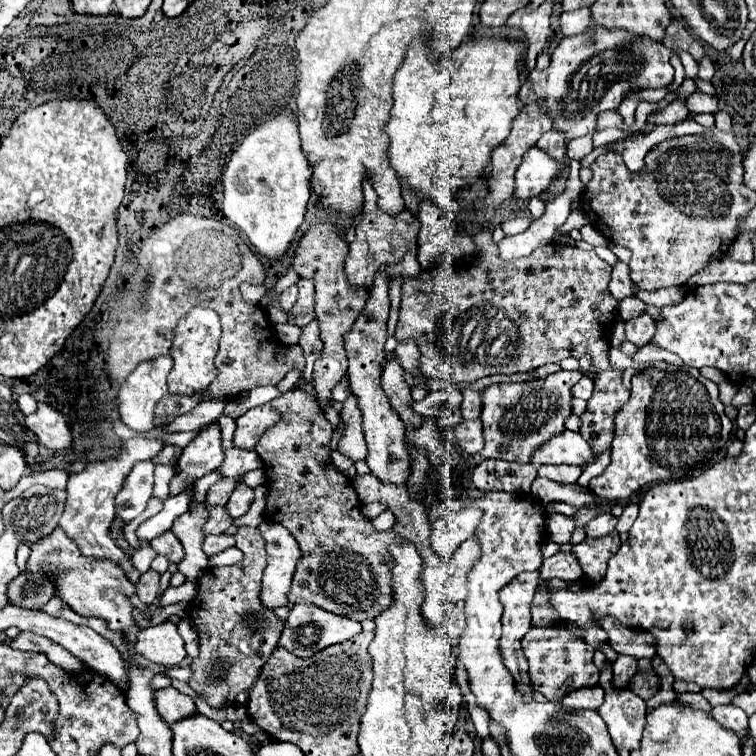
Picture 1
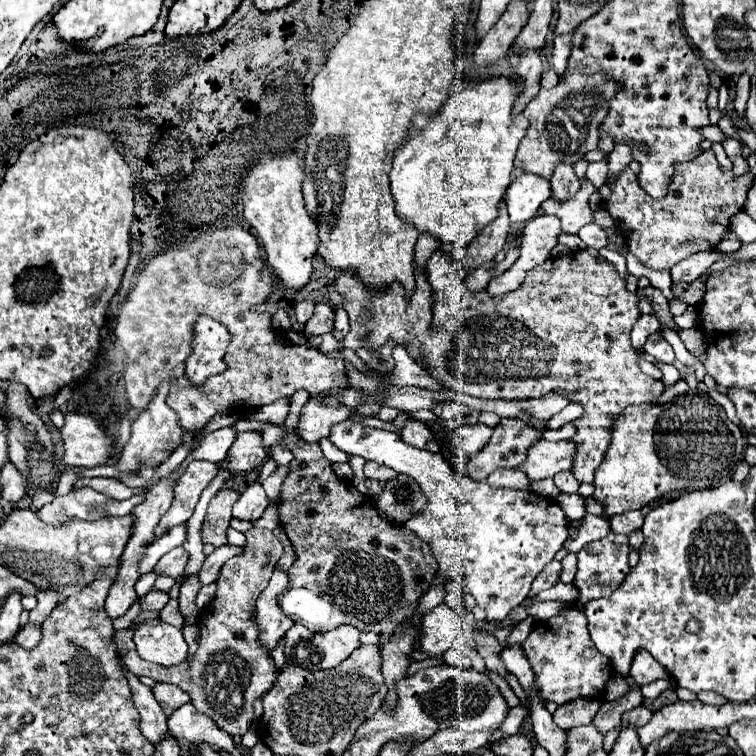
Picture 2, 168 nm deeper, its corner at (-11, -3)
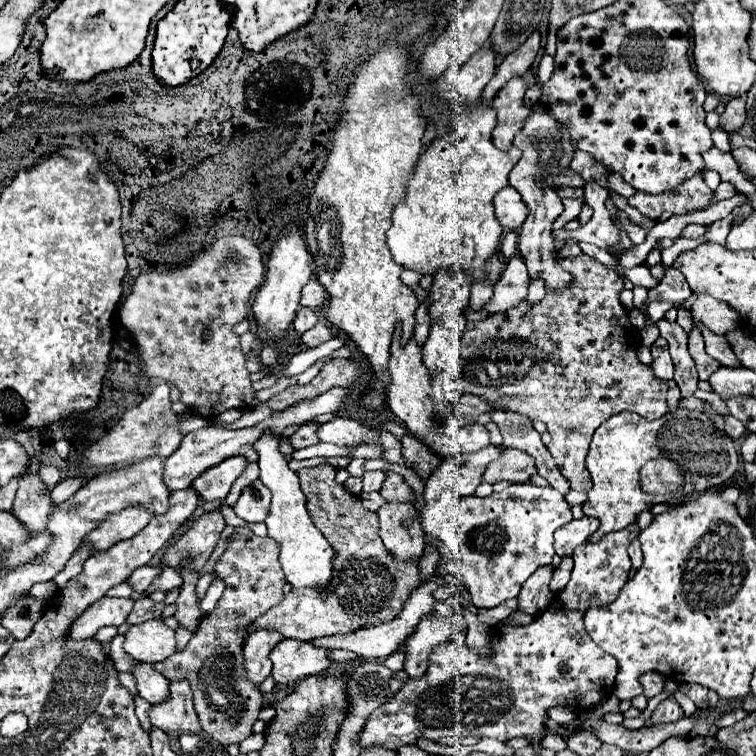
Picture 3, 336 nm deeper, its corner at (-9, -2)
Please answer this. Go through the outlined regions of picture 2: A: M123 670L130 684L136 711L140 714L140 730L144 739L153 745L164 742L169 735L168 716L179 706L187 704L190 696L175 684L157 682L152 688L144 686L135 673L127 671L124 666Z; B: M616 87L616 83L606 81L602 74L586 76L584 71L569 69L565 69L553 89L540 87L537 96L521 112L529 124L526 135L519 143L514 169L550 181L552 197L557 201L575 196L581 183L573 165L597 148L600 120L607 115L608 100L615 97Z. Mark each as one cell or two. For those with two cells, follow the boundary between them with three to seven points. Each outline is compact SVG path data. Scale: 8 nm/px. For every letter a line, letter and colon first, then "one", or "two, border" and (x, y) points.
A: two, border (151, 688), (150, 692), (167, 717)
B: two, border (572, 167), (566, 162), (560, 162), (554, 168), (550, 181)

